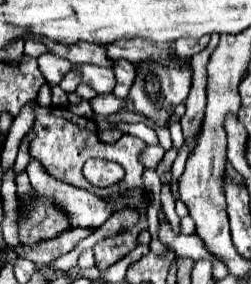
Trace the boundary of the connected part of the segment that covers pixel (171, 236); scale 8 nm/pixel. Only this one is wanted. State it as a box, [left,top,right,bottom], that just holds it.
[158,218,215,260]

